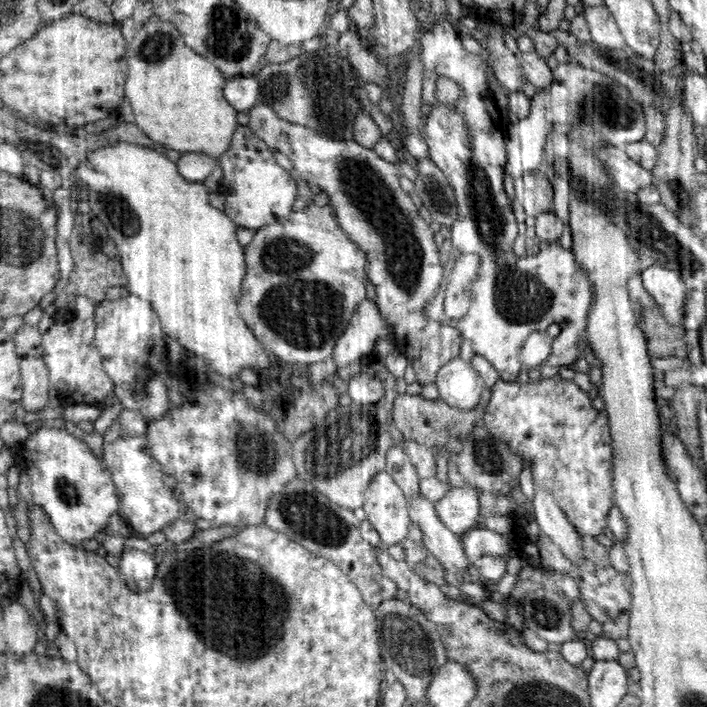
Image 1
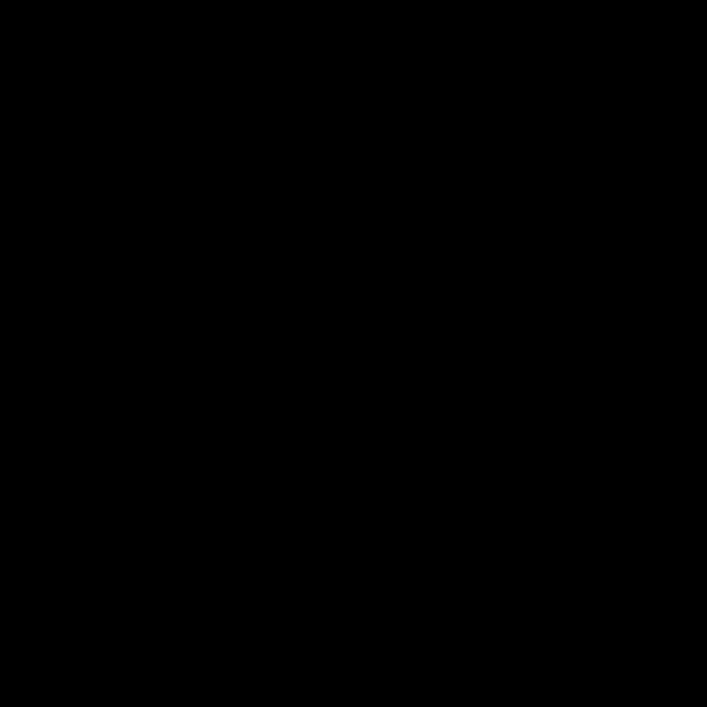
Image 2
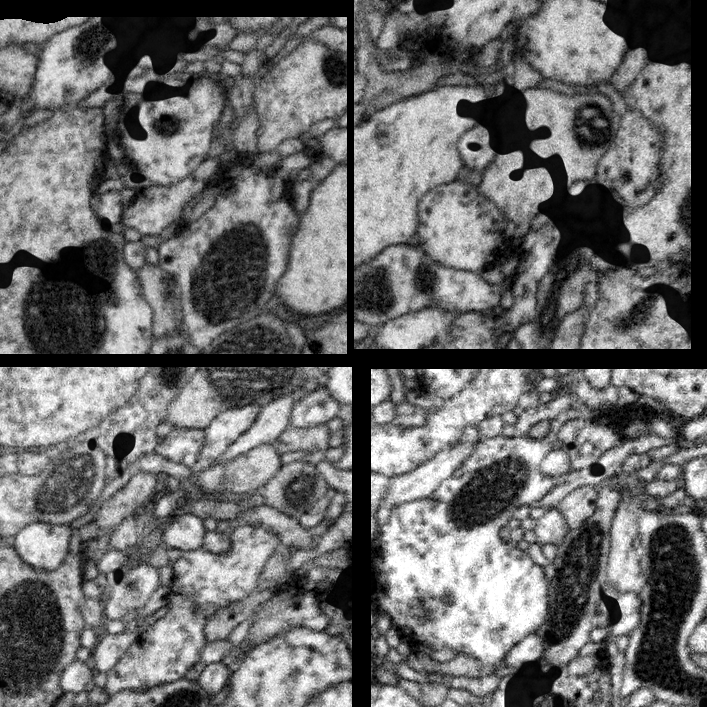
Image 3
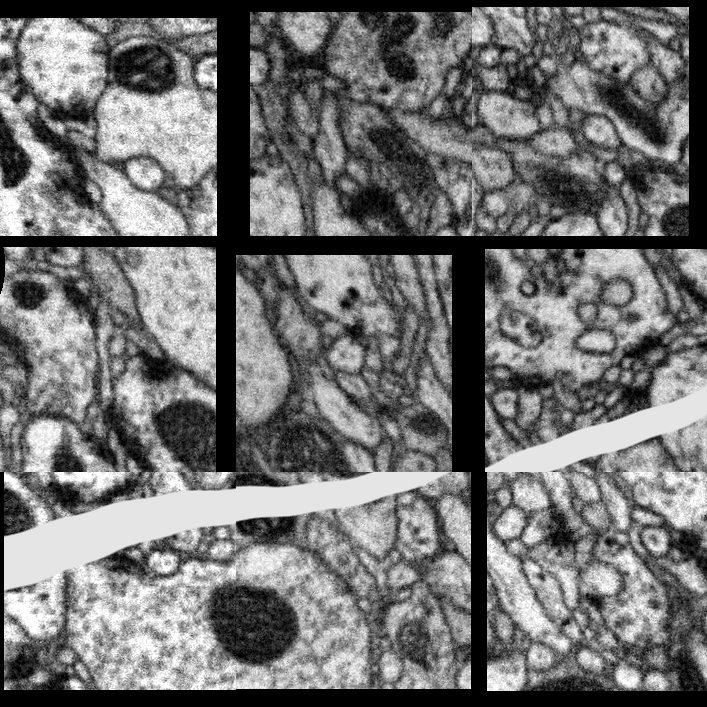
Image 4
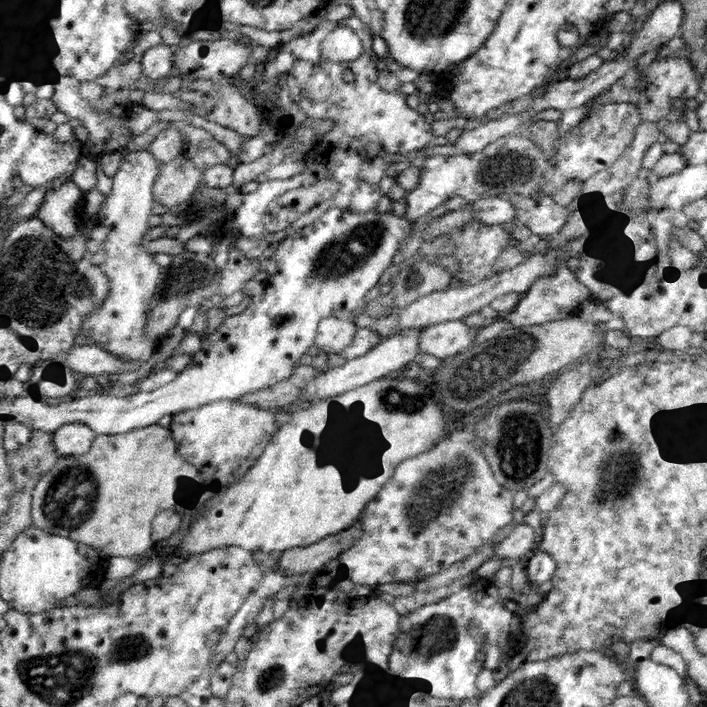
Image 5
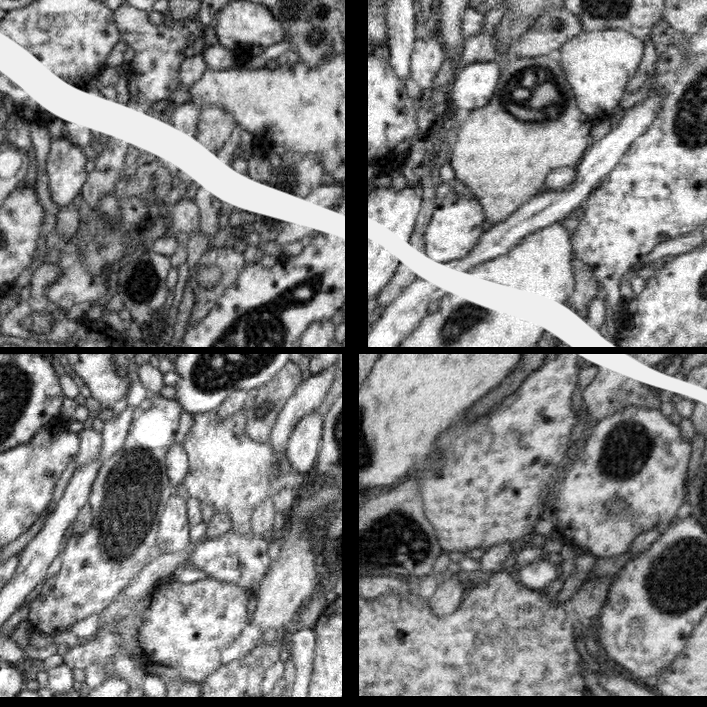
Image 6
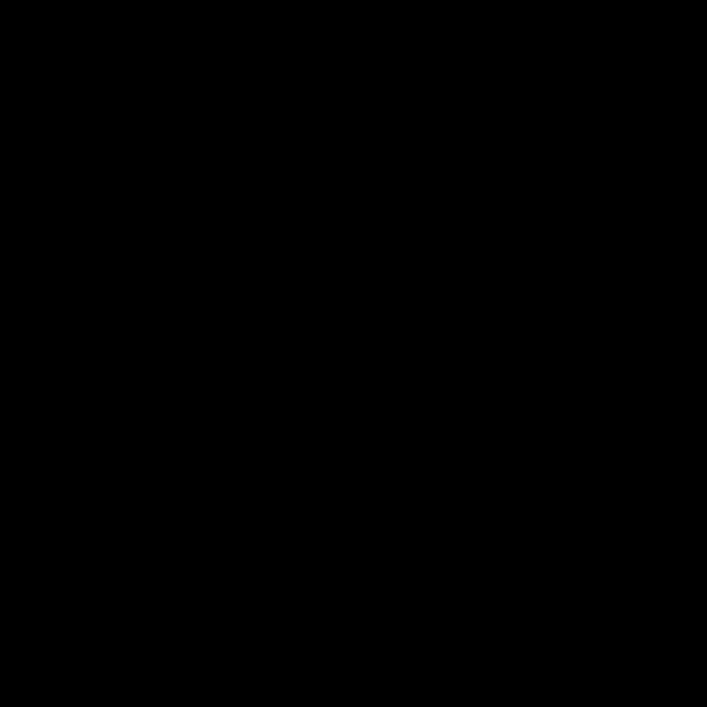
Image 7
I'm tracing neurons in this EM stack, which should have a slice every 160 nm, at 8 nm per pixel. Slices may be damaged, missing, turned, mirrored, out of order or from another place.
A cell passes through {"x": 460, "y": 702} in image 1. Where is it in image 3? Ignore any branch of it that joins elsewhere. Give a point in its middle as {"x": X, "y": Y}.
{"x": 43, "y": 546}

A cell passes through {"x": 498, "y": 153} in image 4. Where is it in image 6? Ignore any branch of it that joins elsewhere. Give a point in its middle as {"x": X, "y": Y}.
{"x": 214, "y": 127}

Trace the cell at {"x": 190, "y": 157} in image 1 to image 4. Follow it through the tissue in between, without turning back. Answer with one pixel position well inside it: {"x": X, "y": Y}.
{"x": 147, "y": 175}

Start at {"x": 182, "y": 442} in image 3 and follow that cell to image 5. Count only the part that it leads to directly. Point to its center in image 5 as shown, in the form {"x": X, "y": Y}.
{"x": 562, "y": 296}

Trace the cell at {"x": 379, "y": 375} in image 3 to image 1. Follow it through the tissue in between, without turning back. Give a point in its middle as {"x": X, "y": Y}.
{"x": 367, "y": 390}

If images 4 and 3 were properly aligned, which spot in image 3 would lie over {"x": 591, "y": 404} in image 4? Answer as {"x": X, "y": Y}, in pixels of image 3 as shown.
{"x": 334, "y": 614}

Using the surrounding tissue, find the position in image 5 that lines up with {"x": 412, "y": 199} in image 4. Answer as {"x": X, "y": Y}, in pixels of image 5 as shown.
{"x": 199, "y": 287}

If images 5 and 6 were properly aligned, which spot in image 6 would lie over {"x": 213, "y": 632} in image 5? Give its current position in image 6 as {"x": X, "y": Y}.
{"x": 662, "y": 233}

